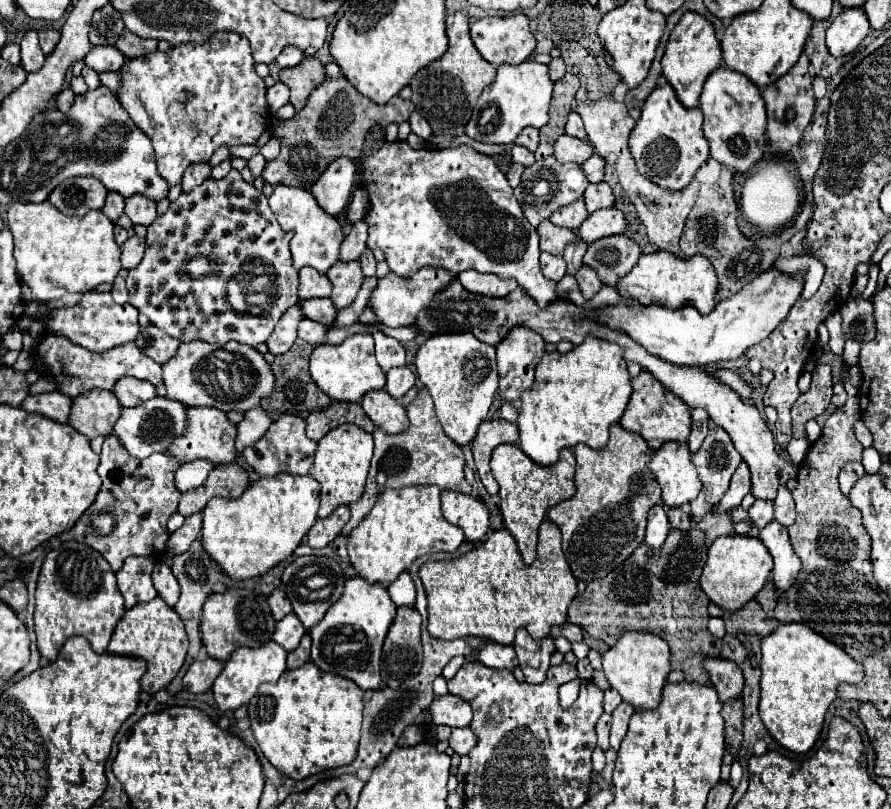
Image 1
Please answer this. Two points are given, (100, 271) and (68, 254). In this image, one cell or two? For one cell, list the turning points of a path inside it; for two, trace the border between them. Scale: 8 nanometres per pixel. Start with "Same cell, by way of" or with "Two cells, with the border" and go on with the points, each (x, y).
Same cell, by way of (96, 274), (91, 258)

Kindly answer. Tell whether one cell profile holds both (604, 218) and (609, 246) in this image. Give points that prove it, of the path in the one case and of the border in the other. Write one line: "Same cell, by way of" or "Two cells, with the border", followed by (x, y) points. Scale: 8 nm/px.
Two cells, with the border (588, 246), (591, 243), (594, 243), (595, 241), (599, 241), (599, 239), (603, 237), (625, 234)

